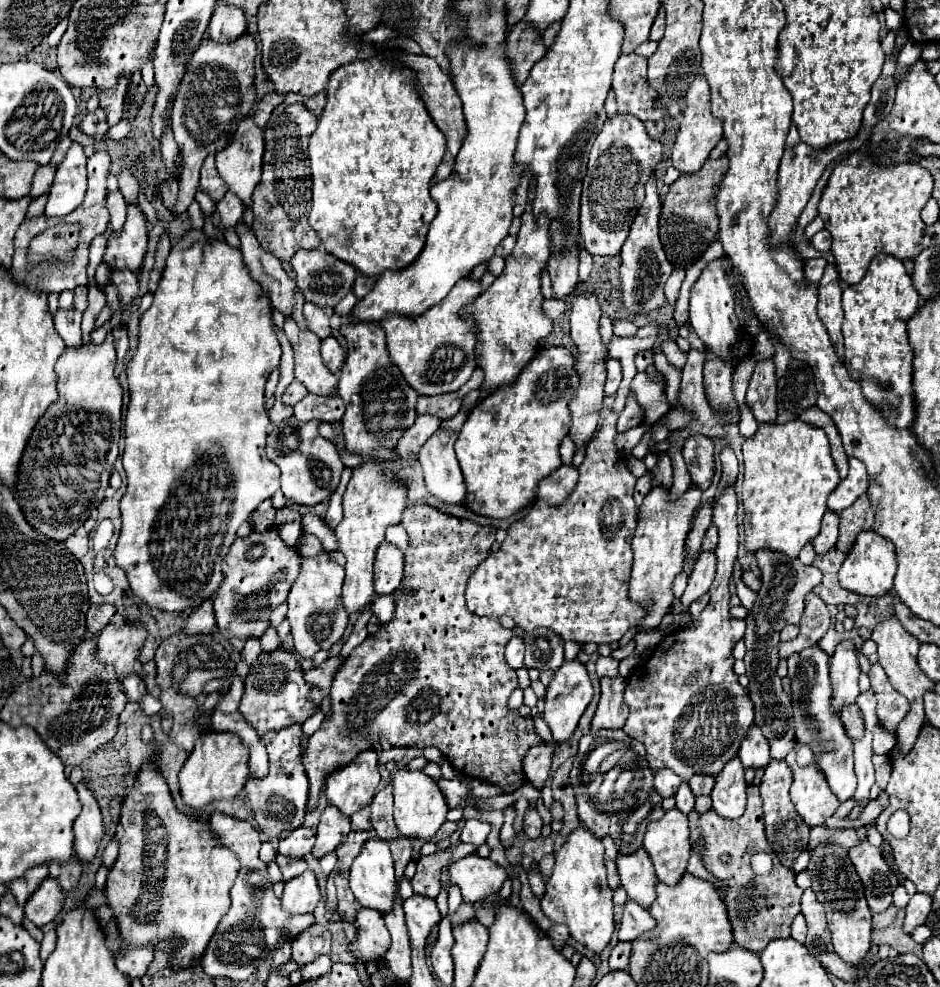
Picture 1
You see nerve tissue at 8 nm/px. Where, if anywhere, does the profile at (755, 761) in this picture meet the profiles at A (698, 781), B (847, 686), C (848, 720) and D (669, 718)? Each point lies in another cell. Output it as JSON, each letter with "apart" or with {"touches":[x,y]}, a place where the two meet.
{"A":"apart","B":"apart","C":"apart","D":{"touches":[743,739]}}

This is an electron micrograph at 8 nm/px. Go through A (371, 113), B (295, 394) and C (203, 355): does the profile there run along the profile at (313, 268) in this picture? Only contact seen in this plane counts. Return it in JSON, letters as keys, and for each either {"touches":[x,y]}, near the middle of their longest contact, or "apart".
{"A":{"touches":[340,259]},"B":"apart","C":"apart"}

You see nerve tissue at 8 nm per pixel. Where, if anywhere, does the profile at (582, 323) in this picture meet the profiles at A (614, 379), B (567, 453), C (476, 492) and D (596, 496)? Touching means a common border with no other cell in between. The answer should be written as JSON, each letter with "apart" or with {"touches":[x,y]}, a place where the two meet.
{"A":{"touches":[606,376]},"B":{"touches":[571,441]},"C":{"touches":[573,395]},"D":{"touches":[590,438]}}

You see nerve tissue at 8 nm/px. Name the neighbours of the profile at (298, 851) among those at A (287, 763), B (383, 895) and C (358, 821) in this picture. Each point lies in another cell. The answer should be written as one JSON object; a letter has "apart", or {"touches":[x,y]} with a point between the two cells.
{"A":{"touches":[292,830]},"B":"apart","C":"apart"}

